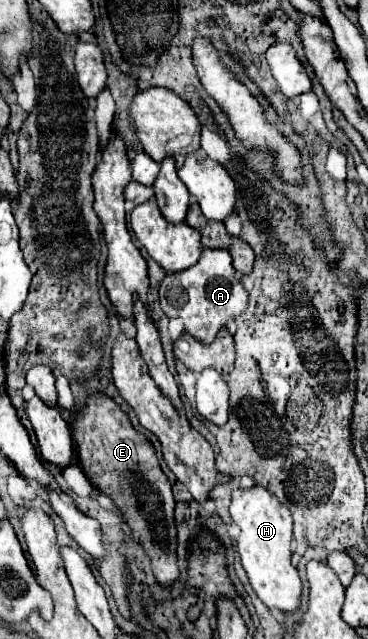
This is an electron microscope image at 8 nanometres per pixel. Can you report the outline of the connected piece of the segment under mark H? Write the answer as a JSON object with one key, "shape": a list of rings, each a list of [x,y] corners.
{"shape":[[[252,485],[250,489],[236,487],[232,489],[230,517],[240,527],[240,535],[236,539],[236,551],[240,555],[242,567],[248,573],[250,585],[268,607],[278,607],[280,611],[294,611],[300,603],[302,583],[298,571],[290,563],[290,541],[292,541],[292,515],[278,501],[274,493],[270,493],[262,485]]]}

